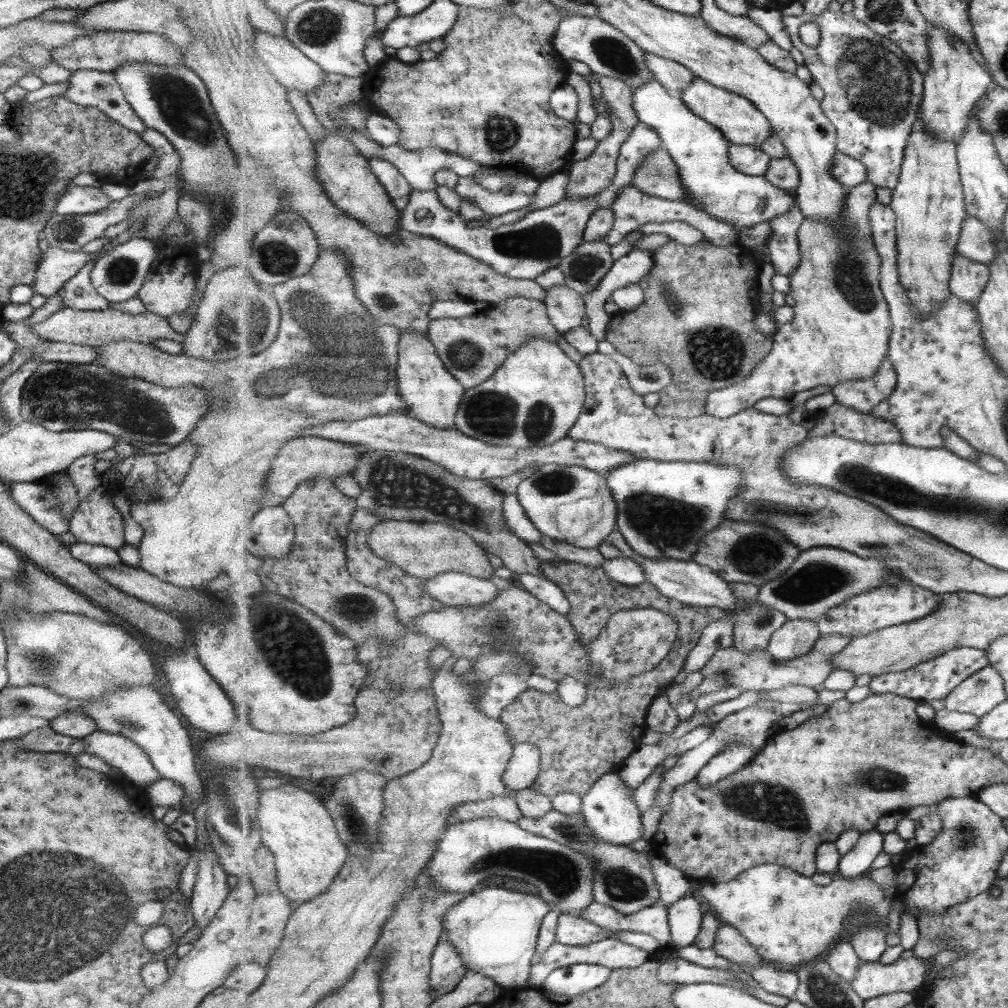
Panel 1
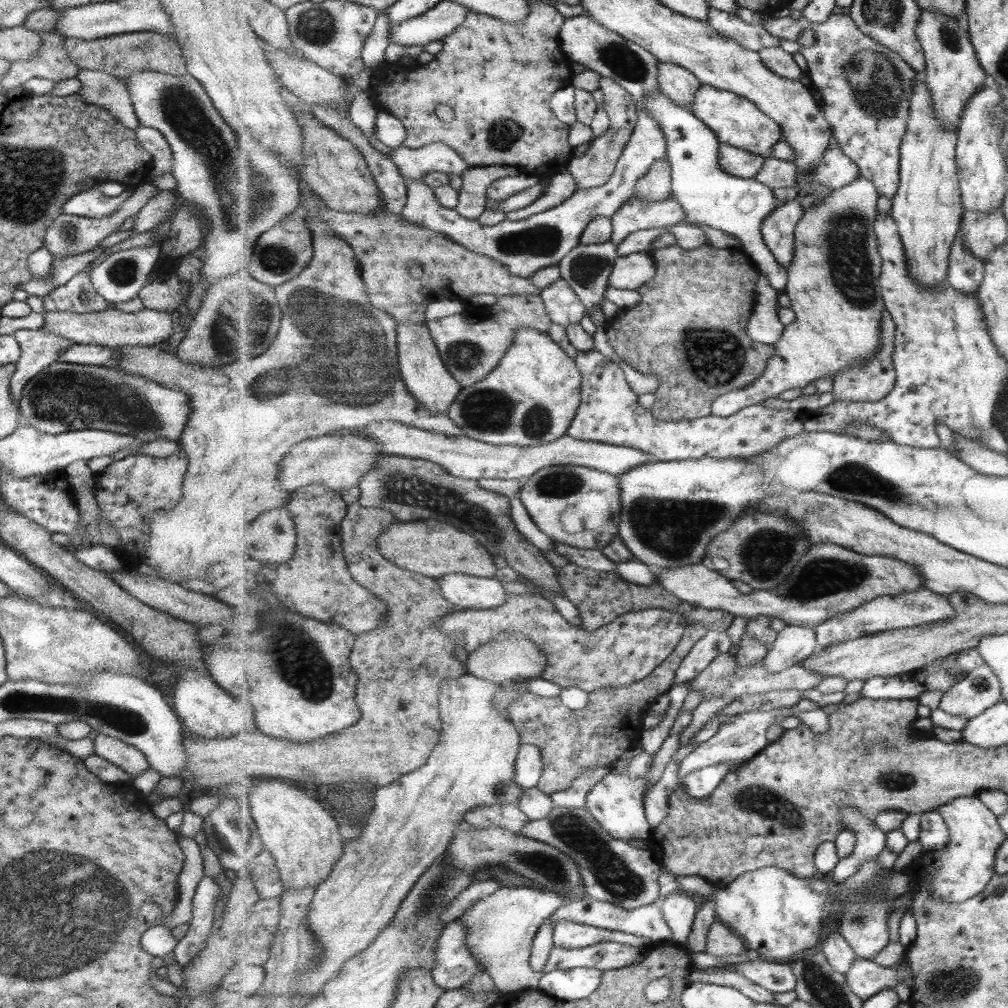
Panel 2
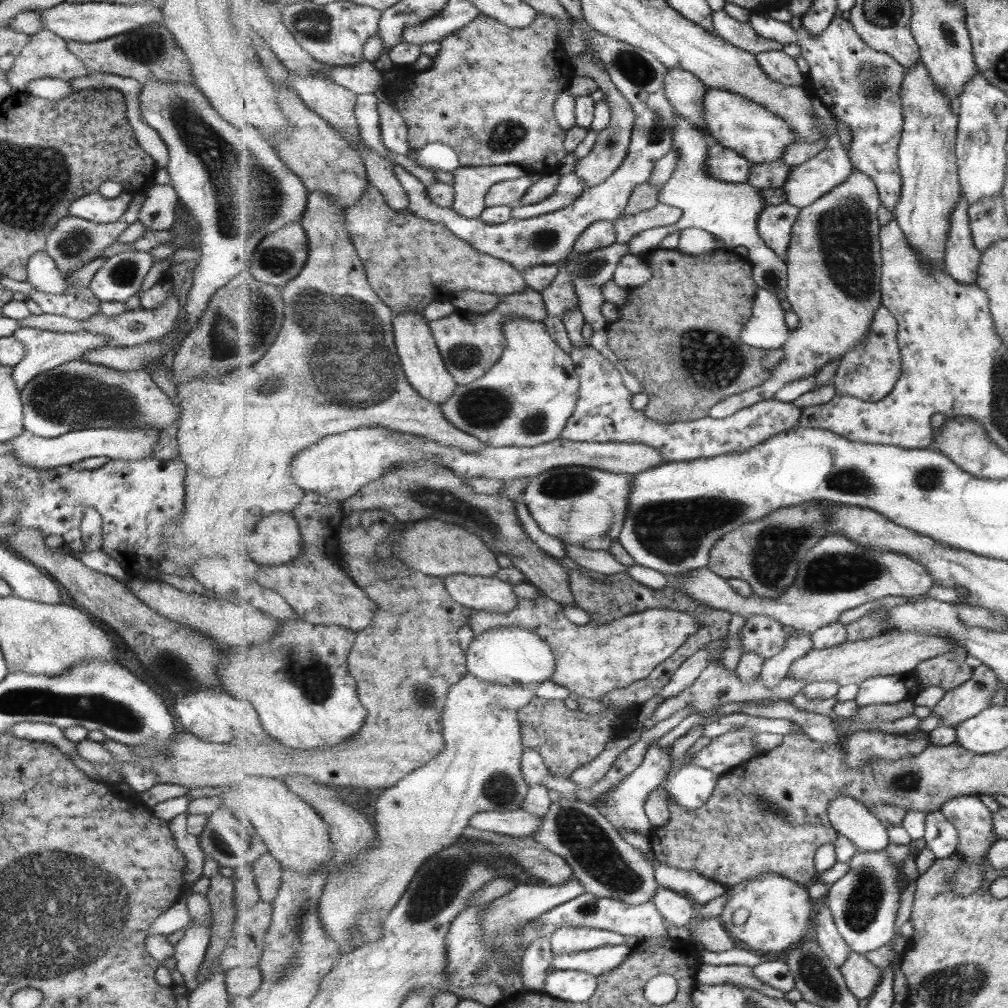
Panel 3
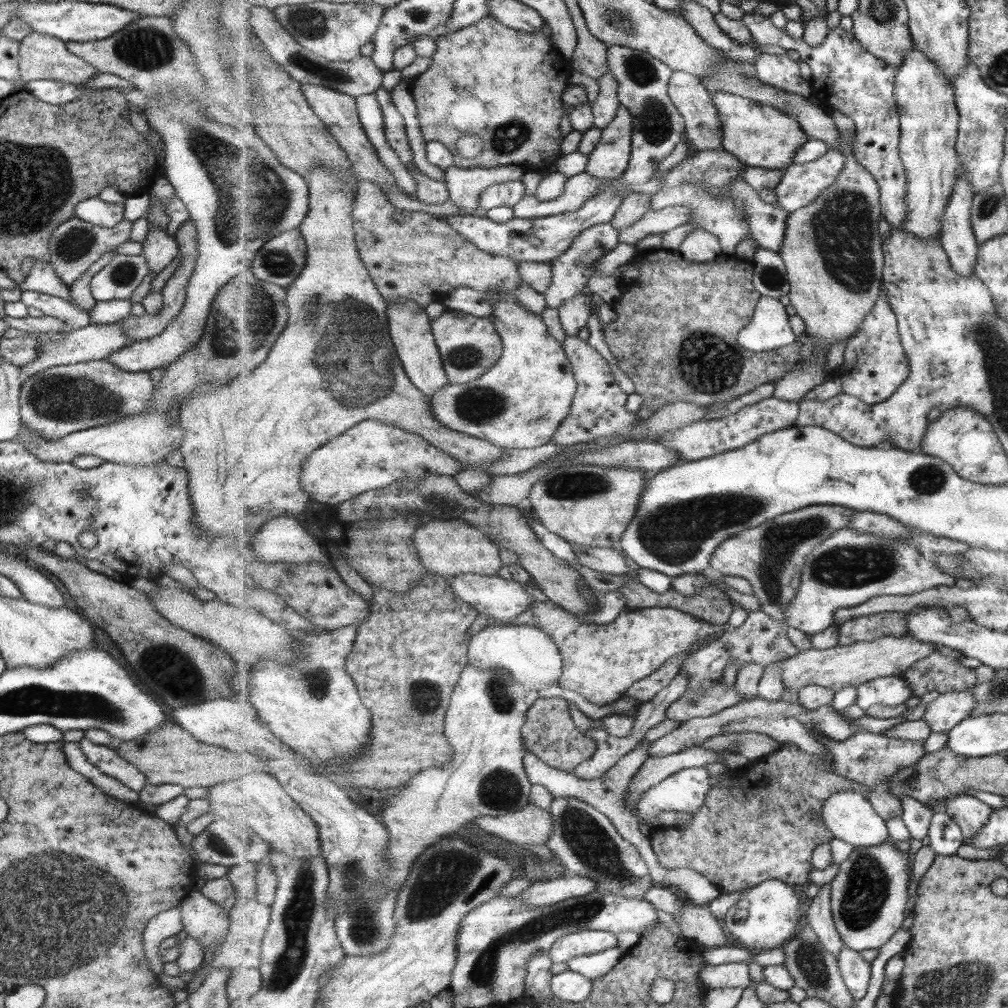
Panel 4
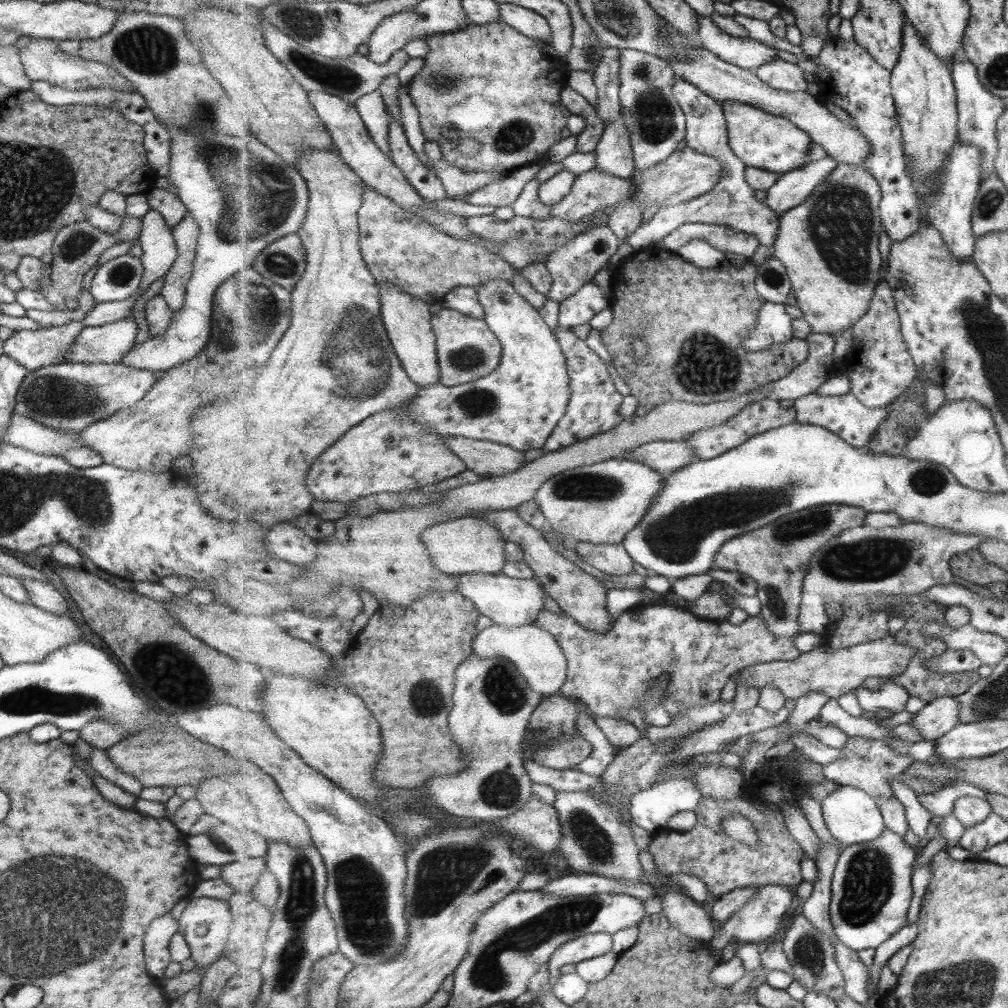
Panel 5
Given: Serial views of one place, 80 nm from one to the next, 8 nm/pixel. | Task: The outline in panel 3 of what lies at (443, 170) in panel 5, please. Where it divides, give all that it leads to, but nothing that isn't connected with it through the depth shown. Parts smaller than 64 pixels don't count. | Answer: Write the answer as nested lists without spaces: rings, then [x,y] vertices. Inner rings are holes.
[[[498,164],[491,166],[461,166],[452,172],[454,176],[454,189],[456,190],[456,200],[452,209],[467,218],[479,218],[481,212],[487,208],[486,196],[489,189],[498,182],[505,182],[515,178],[528,175],[529,172],[519,165]]]

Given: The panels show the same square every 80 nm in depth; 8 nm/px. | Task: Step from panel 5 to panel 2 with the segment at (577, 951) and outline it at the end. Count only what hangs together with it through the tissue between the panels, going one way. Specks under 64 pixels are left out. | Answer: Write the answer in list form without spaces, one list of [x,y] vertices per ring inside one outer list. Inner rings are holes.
[[[560,920],[554,926],[555,947],[581,949],[609,942],[641,947],[644,949],[655,944],[655,942],[651,941],[651,938],[597,928],[596,926],[589,926],[587,924],[579,924],[572,920]]]

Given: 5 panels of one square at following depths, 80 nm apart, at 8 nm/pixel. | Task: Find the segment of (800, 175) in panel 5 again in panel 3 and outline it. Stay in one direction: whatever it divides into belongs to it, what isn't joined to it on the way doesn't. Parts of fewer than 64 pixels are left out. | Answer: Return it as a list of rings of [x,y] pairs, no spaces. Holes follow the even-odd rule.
[[[819,101],[814,102],[814,109],[816,110],[816,114],[818,114],[819,117],[823,117],[825,119],[825,124],[827,124],[827,144],[815,158],[799,166],[792,167],[787,182],[782,188],[786,193],[785,202],[793,206],[798,206],[801,209],[807,208],[807,206],[812,205],[830,190],[843,184],[848,180],[848,176],[853,172],[853,169],[855,169],[847,148],[839,141],[839,134],[837,134],[837,128],[835,128],[837,126],[835,116],[833,116],[832,112]]]

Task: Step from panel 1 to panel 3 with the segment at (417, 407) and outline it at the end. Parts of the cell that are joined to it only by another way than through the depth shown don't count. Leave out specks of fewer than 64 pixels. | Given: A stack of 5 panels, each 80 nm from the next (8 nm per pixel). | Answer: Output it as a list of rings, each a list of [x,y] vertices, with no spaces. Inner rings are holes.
[[[415,309],[395,314],[393,327],[396,332],[397,355],[400,356],[405,376],[412,383],[413,388],[421,394],[421,397],[442,407],[445,402],[449,402],[449,398],[453,398],[459,384],[445,365],[428,321]]]

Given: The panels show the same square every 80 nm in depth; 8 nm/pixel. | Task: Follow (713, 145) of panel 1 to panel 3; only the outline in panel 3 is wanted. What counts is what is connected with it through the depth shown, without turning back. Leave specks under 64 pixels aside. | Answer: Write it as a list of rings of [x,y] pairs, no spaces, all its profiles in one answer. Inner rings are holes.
[[[676,112],[674,148],[678,152],[675,171],[662,186],[658,202],[670,204],[683,210],[681,220],[671,226],[657,227],[654,231],[639,233],[629,243],[629,252],[635,255],[646,255],[659,249],[664,238],[672,232],[680,232],[685,228],[703,228],[724,243],[723,248],[735,250],[738,246],[749,249],[749,260],[754,268],[752,277],[756,285],[771,292],[782,292],[788,289],[788,263],[773,249],[769,248],[760,235],[760,214],[769,205],[761,196],[761,188],[751,183],[721,182],[708,173],[708,158],[713,143],[709,143],[705,133],[697,129],[688,118]]]

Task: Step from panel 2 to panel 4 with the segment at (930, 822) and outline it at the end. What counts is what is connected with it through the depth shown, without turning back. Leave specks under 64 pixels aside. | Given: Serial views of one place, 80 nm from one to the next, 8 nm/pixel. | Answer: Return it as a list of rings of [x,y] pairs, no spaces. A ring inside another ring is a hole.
[[[935,810],[928,837],[929,846],[939,856],[953,856],[965,845],[959,824],[943,810]]]

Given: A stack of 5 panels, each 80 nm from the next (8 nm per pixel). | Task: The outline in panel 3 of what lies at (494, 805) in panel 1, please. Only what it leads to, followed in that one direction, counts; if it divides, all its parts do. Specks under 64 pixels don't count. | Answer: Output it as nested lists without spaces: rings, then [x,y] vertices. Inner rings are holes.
[[[524,809],[503,812],[483,811],[471,819],[470,825],[477,830],[488,830],[524,840],[527,837],[533,838],[533,835],[541,829],[541,820],[542,818],[537,818]]]

